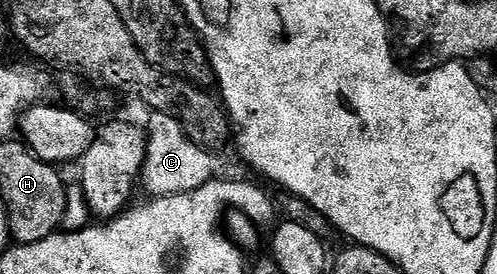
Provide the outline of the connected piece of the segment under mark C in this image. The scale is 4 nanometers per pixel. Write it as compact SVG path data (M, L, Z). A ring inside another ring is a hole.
M151 112L148 117L149 122L145 124L146 160L143 163L141 177L142 187L144 184L148 195L157 197L188 193L214 179L216 173L212 158L214 155L195 140L191 140L175 116L167 112Z

